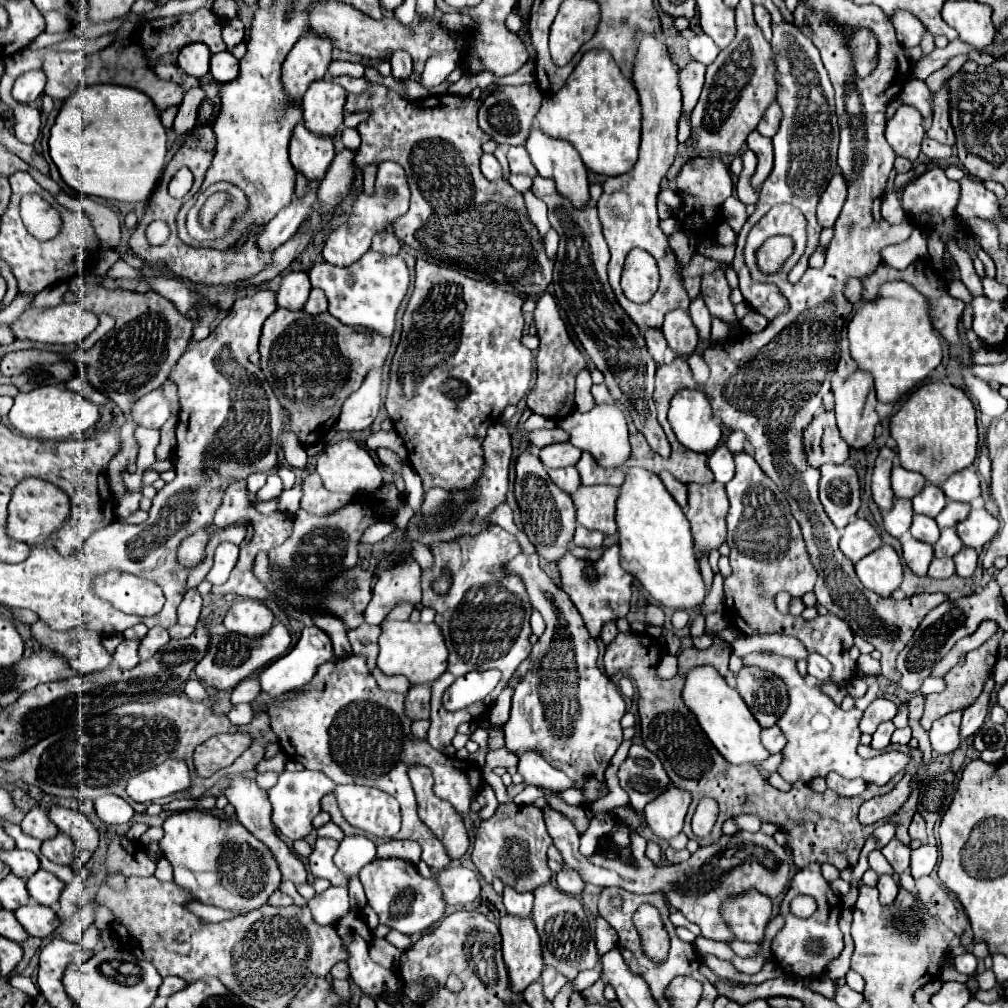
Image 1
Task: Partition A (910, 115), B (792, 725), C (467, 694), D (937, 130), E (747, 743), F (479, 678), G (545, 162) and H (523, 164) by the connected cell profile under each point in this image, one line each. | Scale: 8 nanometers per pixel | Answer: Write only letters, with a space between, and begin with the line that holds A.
A
B
C F
D
E
G
H

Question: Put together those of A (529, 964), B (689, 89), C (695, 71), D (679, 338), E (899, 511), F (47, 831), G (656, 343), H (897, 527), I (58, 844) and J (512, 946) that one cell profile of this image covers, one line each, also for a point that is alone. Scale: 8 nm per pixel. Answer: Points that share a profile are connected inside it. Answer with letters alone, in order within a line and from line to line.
A J
B C
D
E H
F
G
I

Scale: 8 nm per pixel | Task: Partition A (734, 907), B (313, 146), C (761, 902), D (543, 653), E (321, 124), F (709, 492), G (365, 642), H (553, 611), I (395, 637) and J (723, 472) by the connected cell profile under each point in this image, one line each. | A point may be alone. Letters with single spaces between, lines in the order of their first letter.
A C
B
D H
E
F
G
I
J

